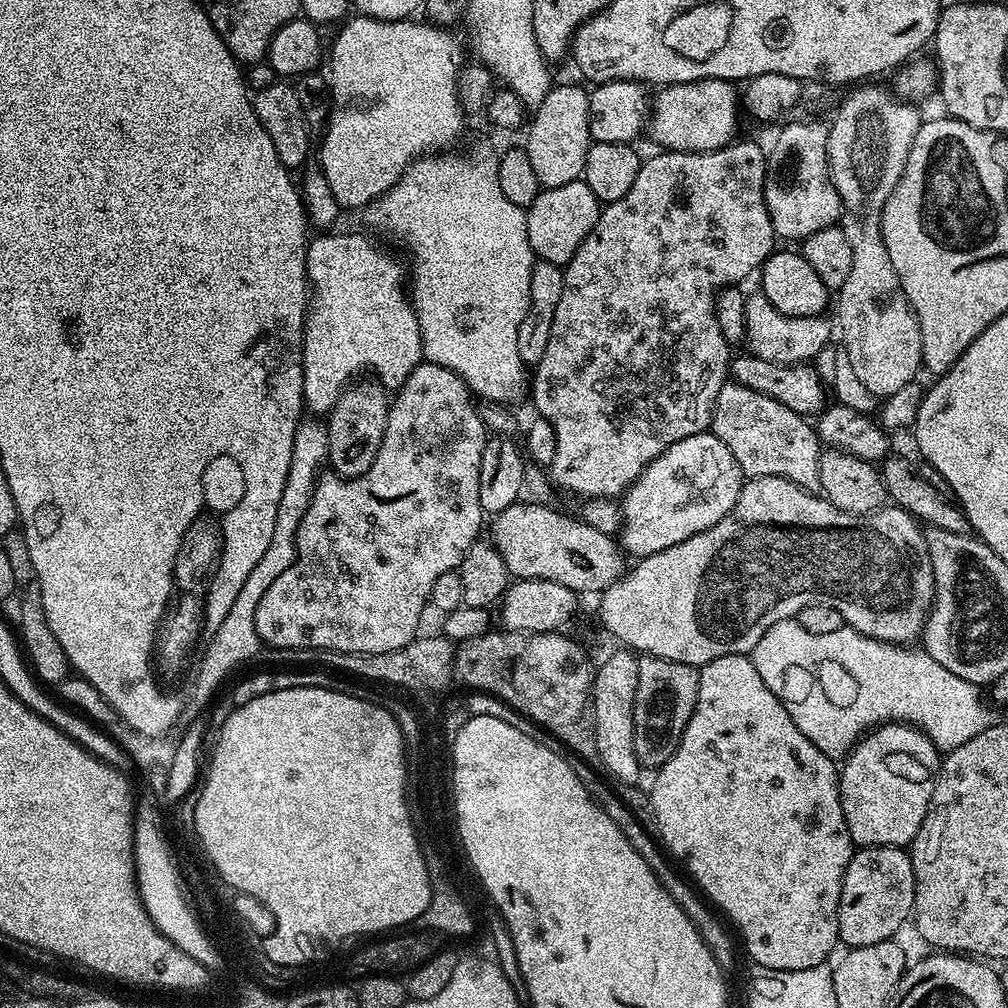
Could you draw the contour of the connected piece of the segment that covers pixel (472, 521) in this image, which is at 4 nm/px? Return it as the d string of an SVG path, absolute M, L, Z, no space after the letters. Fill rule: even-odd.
M422 362L410 374L410 378L406 378L406 382L395 393L394 399L391 401L388 409L388 421L386 422L386 434L382 438L382 446L378 450L378 454L374 458L374 466L370 470L366 470L366 474L362 474L353 480L346 480L343 476L335 474L324 474L317 479L316 489L310 498L310 506L306 506L306 514L302 514L302 522L298 526L298 534L296 535L296 561L294 566L290 566L290 570L286 570L286 574L282 574L270 586L270 590L266 590L266 594L262 594L262 598L258 602L258 610L254 614L254 626L258 630L261 641L265 645L270 646L269 649L275 650L277 648L324 648L328 652L355 652L357 654L365 652L366 654L382 654L390 650L398 650L402 646L409 644L411 640L416 639L418 633L421 631L420 619L424 616L424 607L429 607L432 591L434 590L434 581L438 579L438 574L443 572L454 572L460 567L460 563L466 558L466 554L472 548L472 545L477 543L480 532L480 527L483 526L484 520L486 524L486 513L479 501L479 467L482 466L482 450L486 446L490 432L484 426L484 420L481 416L481 409L476 406L474 393L468 388L466 382L454 374L454 370L448 370L446 366L438 366L437 364L430 364Z

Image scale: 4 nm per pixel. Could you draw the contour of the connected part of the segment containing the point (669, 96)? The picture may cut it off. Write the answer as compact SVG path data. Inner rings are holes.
M698 80L694 84L670 84L655 93L650 104L650 115L646 121L646 132L661 149L670 152L717 152L733 143L736 132L736 115L741 115L742 100L737 85L731 80Z

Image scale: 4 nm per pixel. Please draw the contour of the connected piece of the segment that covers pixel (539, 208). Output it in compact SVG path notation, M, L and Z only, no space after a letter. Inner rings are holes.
M584 179L566 182L566 186L554 186L540 191L538 198L526 210L526 234L533 257L551 264L566 265L582 246L586 234L594 230L602 211L602 201L590 190Z

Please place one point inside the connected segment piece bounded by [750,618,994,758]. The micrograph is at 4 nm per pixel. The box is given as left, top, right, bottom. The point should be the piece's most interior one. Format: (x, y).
(837, 687)

